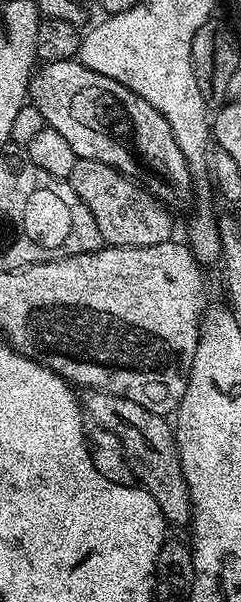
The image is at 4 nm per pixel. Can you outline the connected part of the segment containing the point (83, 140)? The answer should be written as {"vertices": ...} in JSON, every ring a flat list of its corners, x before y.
{"vertices":[[78,60,48,61,42,68,32,76,30,100,41,111,48,126,61,131,69,147,73,147,76,158,100,161,113,167,118,173,124,173,126,177,139,182,148,193,172,211,190,207,191,196,195,193,195,185,191,182,193,174,187,166,185,155,181,155,181,147,177,147,177,139,173,139,169,123,152,105,145,103,145,99,141,99,121,83,89,71]]}

